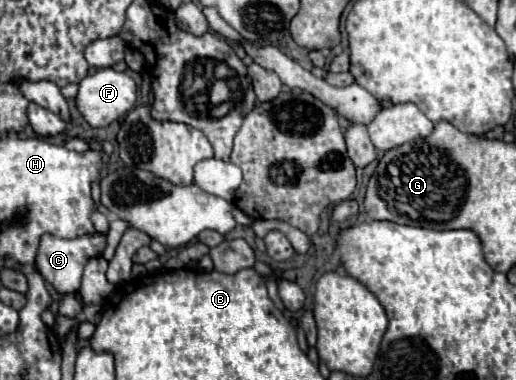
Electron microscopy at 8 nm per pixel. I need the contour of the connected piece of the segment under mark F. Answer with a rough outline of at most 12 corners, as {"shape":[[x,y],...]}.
{"shape":[[98,69],[78,85],[90,127],[108,127],[136,107],[136,83]]}

